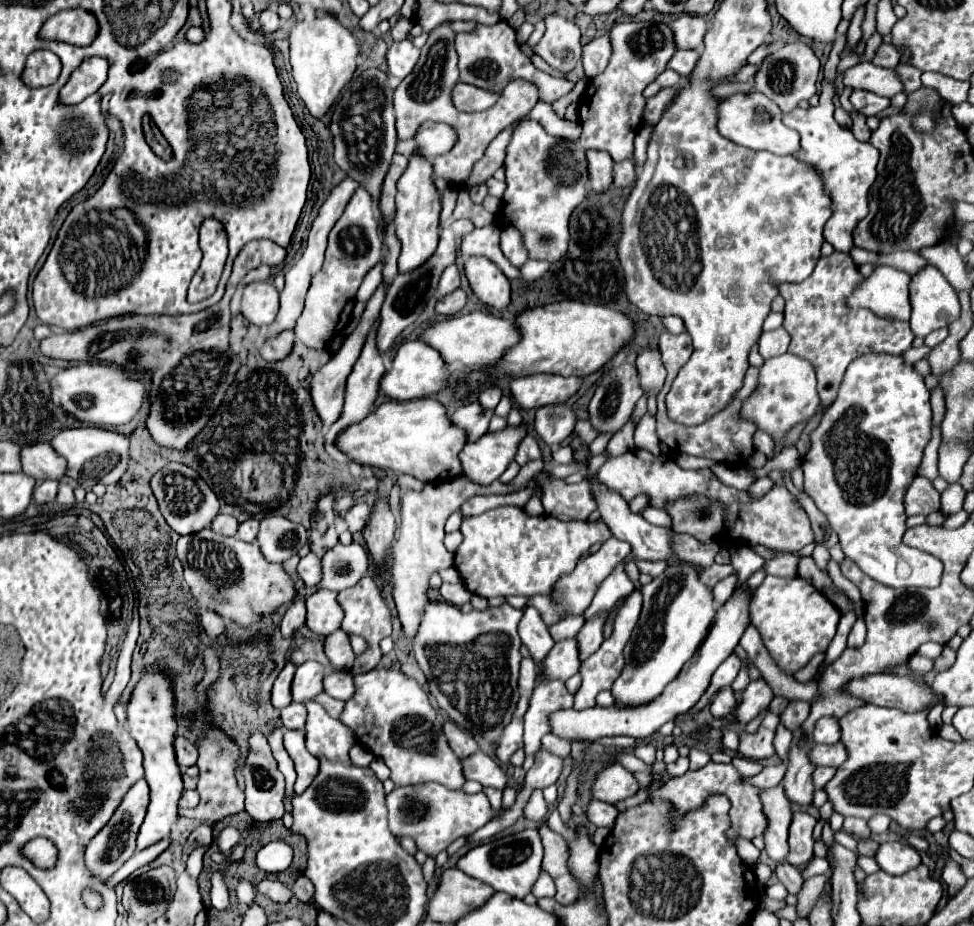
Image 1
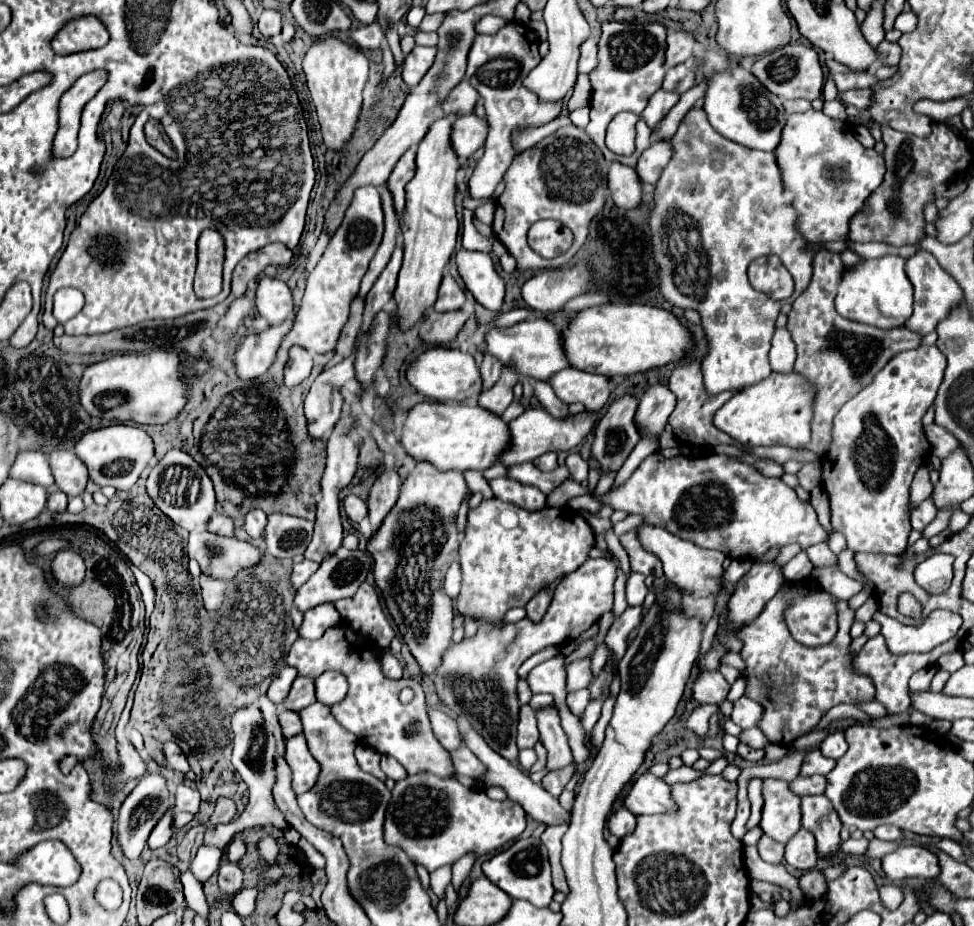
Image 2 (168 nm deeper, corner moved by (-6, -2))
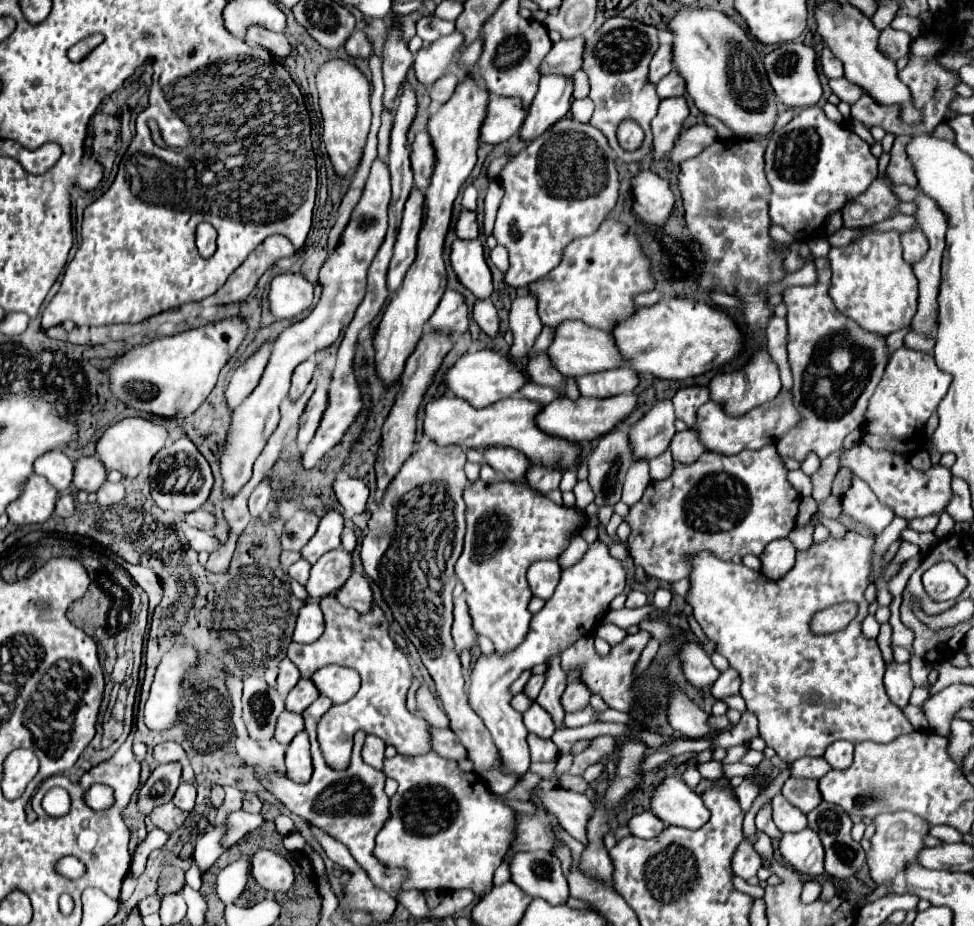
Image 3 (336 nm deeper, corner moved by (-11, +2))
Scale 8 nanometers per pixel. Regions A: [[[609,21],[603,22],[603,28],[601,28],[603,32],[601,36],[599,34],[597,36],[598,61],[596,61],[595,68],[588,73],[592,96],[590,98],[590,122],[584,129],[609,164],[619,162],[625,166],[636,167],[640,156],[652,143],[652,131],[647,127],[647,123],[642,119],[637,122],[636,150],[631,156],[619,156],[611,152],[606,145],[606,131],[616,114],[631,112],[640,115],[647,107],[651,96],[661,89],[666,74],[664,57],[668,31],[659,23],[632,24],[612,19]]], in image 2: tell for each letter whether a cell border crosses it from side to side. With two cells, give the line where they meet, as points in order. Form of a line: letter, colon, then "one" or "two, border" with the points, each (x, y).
A: one

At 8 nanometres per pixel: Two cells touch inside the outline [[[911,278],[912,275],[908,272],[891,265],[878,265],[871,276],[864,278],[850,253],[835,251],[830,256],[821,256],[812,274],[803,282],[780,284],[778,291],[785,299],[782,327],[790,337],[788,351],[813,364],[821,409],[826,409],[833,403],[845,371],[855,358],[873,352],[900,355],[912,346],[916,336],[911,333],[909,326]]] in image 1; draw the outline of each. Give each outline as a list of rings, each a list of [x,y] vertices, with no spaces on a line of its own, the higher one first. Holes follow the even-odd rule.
[[[835,251],[830,256],[821,256],[806,280],[783,283],[778,289],[785,299],[782,327],[789,333],[788,351],[813,364],[821,409],[833,403],[845,371],[855,358],[873,352],[900,355],[916,338],[911,333],[909,321],[881,318],[866,308],[849,306],[849,292],[858,289],[863,279],[850,253]]]
[[[878,265],[858,289],[849,292],[849,306],[866,308],[881,318],[909,321],[911,278],[891,265]]]

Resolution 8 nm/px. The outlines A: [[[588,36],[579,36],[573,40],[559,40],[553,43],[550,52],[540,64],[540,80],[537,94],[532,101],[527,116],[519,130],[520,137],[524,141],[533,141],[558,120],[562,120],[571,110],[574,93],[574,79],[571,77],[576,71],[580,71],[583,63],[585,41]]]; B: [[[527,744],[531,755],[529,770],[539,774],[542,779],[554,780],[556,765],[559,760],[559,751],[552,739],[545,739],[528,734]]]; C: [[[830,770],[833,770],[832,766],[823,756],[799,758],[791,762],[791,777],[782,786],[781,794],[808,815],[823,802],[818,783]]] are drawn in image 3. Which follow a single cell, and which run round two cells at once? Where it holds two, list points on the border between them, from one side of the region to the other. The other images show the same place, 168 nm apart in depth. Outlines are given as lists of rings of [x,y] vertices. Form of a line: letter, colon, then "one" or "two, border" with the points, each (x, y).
A: two, border (540, 75), (542, 73), (554, 72), (571, 76)
B: two, border (558, 755), (547, 761), (531, 763)
C: two, border (791, 777), (810, 777), (818, 781)

